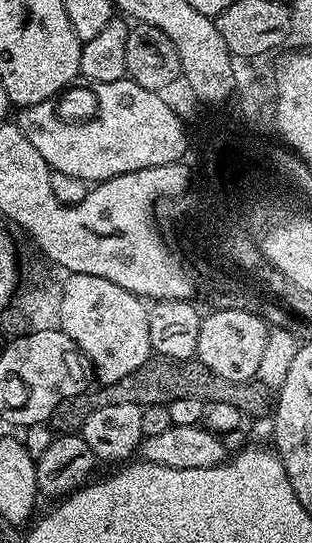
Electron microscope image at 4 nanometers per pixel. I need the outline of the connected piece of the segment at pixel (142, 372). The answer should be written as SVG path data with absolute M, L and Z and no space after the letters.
M151 358L144 366L132 370L132 374L120 378L120 382L94 386L75 396L73 400L64 400L54 412L52 427L58 434L78 434L81 433L84 422L88 422L88 414L104 406L137 404L143 409L153 404L171 404L176 402L176 398L200 398L208 406L216 402L228 402L228 406L236 406L236 410L240 410L246 418L269 417L272 412L272 390L257 378L244 382L228 382L228 378L220 378L220 374L208 370L208 366L204 366L204 362L197 358Z

